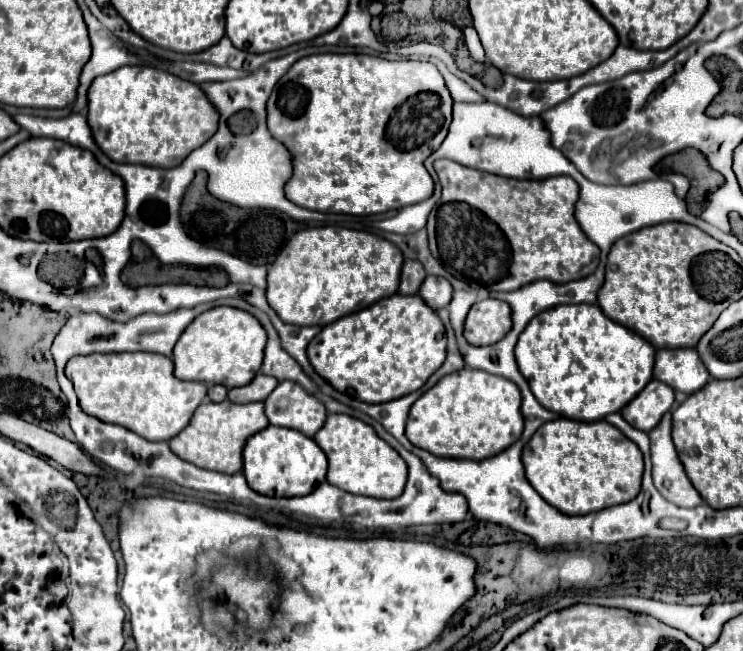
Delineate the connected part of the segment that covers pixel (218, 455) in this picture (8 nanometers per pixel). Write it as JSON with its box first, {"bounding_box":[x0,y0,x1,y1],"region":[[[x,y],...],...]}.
{"bounding_box":[170,402,268,474],"region":[[[204,402],[196,408],[190,424],[170,440],[170,448],[182,458],[192,462],[194,466],[202,466],[206,470],[216,470],[224,474],[234,474],[242,470],[242,448],[246,440],[264,430],[268,426],[268,418],[264,414],[262,402],[250,404],[232,404],[224,402]]]}

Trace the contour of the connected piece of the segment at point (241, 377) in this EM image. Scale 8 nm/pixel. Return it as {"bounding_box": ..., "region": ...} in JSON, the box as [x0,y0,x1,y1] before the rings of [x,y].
{"bounding_box":[174,306,266,388],"region":[[[218,306],[198,318],[182,332],[174,346],[174,376],[180,380],[212,382],[226,388],[244,386],[260,372],[262,352],[266,346],[266,330],[244,310]]]}

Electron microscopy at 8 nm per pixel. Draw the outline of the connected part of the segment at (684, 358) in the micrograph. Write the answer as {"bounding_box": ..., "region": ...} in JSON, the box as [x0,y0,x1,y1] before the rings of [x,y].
{"bounding_box":[652,348,710,394],"region":[[[694,348],[656,350],[652,374],[656,380],[684,394],[694,394],[710,380],[710,374]]]}

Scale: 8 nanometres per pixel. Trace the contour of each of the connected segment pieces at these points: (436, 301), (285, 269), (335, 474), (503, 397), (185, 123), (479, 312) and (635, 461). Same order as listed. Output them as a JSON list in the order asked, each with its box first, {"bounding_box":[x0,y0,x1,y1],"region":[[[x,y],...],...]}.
[{"bounding_box":[418,276,452,310],"region":[[[428,276],[424,280],[424,284],[420,286],[418,296],[432,308],[432,310],[440,310],[446,308],[452,300],[452,286],[446,278],[438,278],[438,276]]]},{"bounding_box":[266,226,404,326],"region":[[[318,226],[308,228],[302,232],[296,232],[288,244],[282,248],[282,252],[276,256],[268,270],[268,288],[266,298],[272,310],[284,318],[288,324],[296,326],[326,326],[342,316],[348,316],[352,312],[364,310],[378,302],[380,298],[388,298],[398,290],[400,282],[400,268],[404,264],[404,258],[400,250],[370,232],[362,230],[350,230],[342,226]]]},{"bounding_box":[314,414,408,498],"region":[[[328,414],[326,424],[314,436],[314,440],[328,458],[326,480],[332,486],[344,492],[372,498],[398,498],[404,492],[408,476],[406,462],[396,454],[392,446],[376,436],[372,426],[348,414]]]},{"bounding_box":[406,368,522,460],"region":[[[462,368],[444,376],[412,404],[406,438],[434,456],[484,460],[506,450],[522,436],[520,402],[522,396],[514,382],[484,370]]]},{"bounding_box":[88,66,218,168],"region":[[[124,66],[98,76],[88,90],[88,126],[112,162],[174,168],[218,128],[218,112],[192,82],[152,66]]]},{"bounding_box":[464,298,512,346],"region":[[[486,298],[476,302],[464,322],[464,338],[474,346],[490,346],[512,328],[512,310],[506,302]]]},{"bounding_box":[522,418,642,514],"region":[[[568,418],[552,420],[530,438],[522,450],[522,464],[534,490],[562,514],[590,514],[610,508],[610,502],[636,498],[642,482],[642,454],[634,442],[624,438],[606,420],[578,422]]]}]

